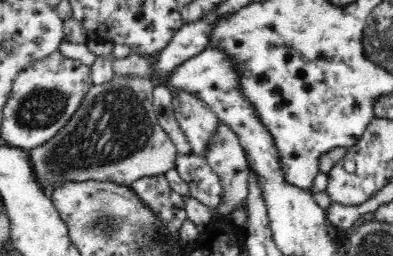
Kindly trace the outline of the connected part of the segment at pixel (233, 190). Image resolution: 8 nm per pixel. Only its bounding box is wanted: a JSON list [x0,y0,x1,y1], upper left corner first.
[203,121,250,214]

